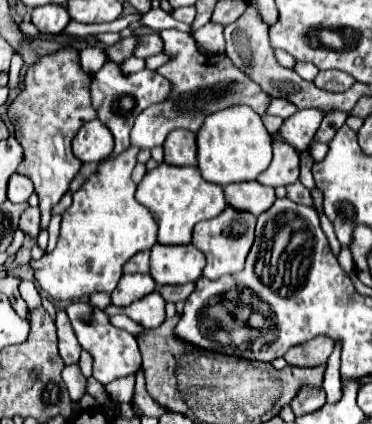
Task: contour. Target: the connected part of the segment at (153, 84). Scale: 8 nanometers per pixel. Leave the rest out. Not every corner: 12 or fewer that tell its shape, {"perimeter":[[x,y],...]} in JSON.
{"perimeter":[[106,62],[90,82],[98,120],[130,146],[136,116],[168,100],[172,82],[154,70],[124,76]]}

